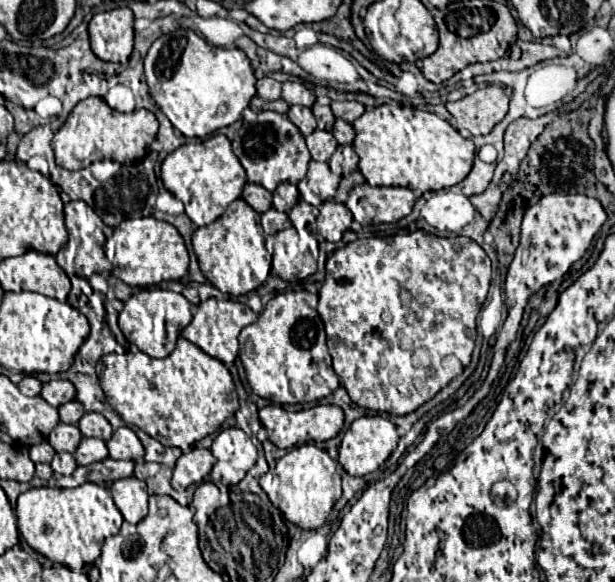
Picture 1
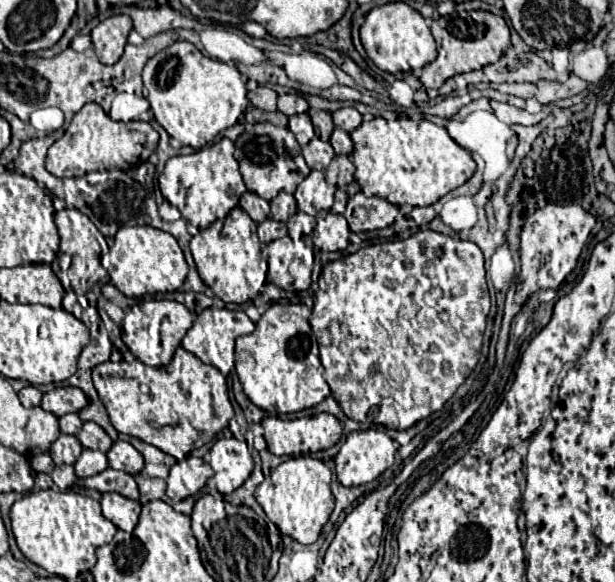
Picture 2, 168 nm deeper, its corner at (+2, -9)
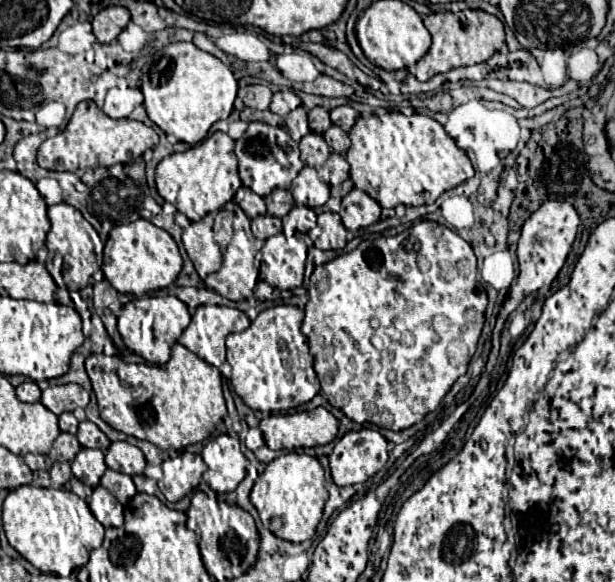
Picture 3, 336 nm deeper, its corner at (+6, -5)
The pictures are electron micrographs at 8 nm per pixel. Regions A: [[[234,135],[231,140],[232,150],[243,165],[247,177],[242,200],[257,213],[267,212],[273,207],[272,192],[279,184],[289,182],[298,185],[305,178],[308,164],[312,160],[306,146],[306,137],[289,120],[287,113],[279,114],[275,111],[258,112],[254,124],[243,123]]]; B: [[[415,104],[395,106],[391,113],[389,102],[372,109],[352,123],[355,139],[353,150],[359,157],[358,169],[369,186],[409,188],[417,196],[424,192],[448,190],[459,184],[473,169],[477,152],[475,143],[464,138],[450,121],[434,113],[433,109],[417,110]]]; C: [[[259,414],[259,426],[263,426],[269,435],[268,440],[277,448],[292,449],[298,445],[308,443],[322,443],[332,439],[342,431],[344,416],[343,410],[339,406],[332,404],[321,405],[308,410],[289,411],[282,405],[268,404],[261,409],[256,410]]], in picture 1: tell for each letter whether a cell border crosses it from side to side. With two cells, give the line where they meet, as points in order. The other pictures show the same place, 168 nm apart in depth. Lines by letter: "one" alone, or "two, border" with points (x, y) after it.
A: two, border (247, 183), (259, 183), (271, 193)
B: one
C: one

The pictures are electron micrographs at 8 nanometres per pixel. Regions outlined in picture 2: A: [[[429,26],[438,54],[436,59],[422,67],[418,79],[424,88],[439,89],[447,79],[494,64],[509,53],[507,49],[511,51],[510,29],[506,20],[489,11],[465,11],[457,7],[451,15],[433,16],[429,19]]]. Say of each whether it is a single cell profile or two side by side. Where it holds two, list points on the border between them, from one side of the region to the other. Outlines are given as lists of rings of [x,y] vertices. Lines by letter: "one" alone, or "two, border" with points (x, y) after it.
A: one

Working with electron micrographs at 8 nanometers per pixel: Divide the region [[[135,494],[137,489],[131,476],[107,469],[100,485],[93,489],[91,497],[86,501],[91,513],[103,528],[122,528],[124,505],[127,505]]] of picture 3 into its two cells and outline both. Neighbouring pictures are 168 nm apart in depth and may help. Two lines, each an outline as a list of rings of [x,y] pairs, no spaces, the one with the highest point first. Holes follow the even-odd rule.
[[[112,469],[105,470],[100,484],[113,495],[114,500],[119,501],[122,505],[127,505],[133,499],[133,496],[137,494],[133,478],[125,475],[125,473],[112,471]]]
[[[101,484],[93,489],[91,497],[86,499],[91,513],[103,525],[103,528],[122,528],[124,525],[124,505],[114,500],[113,495]]]

